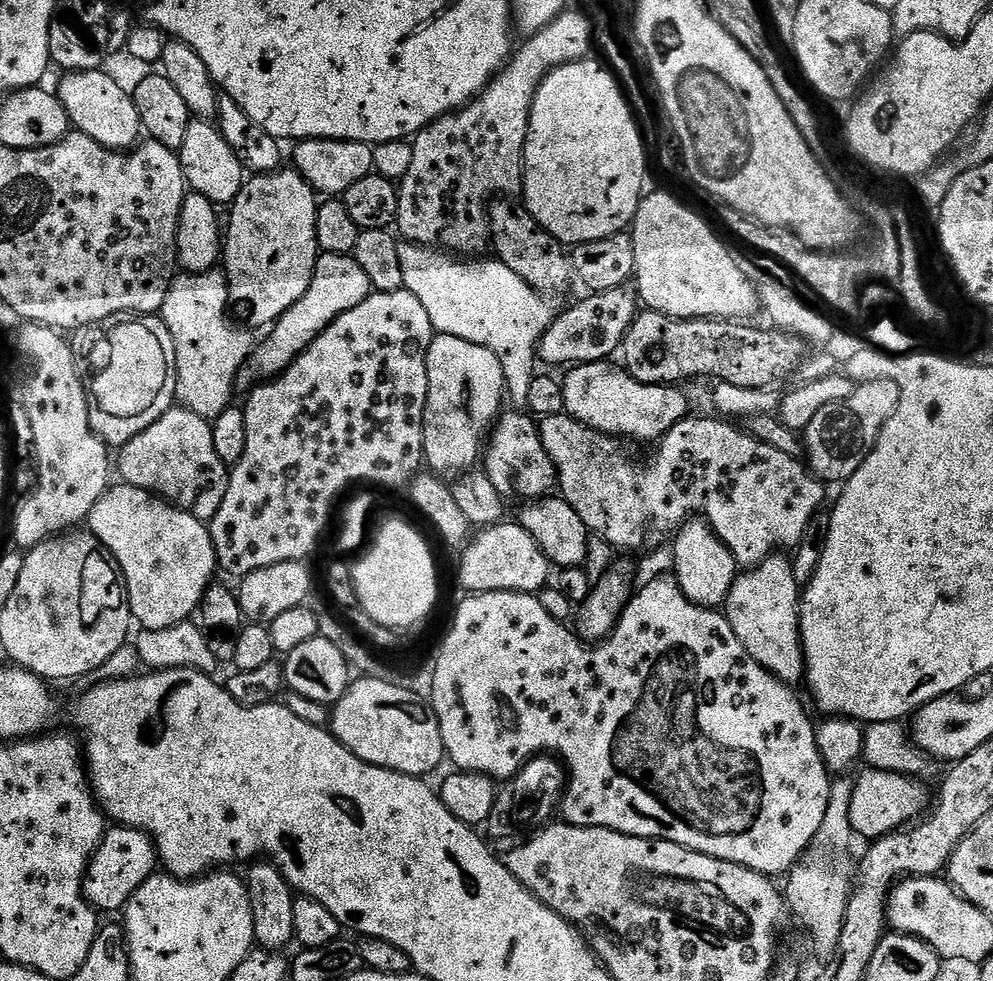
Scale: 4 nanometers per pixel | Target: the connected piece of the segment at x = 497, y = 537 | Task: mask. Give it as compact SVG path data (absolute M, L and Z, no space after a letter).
M501 522L488 527L481 527L464 545L460 556L460 584L468 594L482 592L530 592L539 593L543 584L550 580L550 565L546 554L538 546L538 542L524 529L519 522Z

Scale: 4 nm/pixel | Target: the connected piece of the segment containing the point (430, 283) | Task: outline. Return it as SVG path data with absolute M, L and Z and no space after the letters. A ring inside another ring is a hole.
M401 242L398 259L402 262L404 288L414 294L414 298L422 302L426 314L430 314L433 333L454 334L454 338L466 338L466 342L474 342L474 346L486 346L486 350L491 350L498 362L502 362L504 387L511 407L527 409L528 367L532 359L537 359L542 334L552 325L554 311L548 301L551 299L534 291L510 270L510 266L495 258L469 262L420 244Z

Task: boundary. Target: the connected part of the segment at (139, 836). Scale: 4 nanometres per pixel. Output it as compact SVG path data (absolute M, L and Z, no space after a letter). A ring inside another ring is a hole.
M109 827L98 850L92 855L88 873L84 875L84 898L101 913L119 913L128 905L129 898L138 890L138 886L150 879L157 868L156 846L151 836L136 828Z

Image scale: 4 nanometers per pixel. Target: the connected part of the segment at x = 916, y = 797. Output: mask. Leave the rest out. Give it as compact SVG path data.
M864 770L860 777L856 776L852 786L849 812L853 833L857 837L889 836L890 833L901 831L917 818L923 817L930 808L930 792L928 796L927 790L919 784L920 782L919 779L910 776L899 776L896 772L875 770Z

